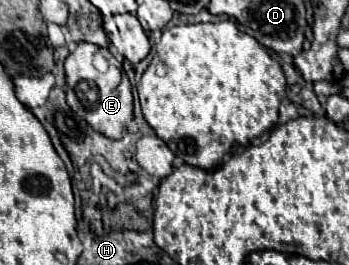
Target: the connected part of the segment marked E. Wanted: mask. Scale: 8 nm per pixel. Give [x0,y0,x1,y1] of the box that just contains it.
[65,42,133,138]

